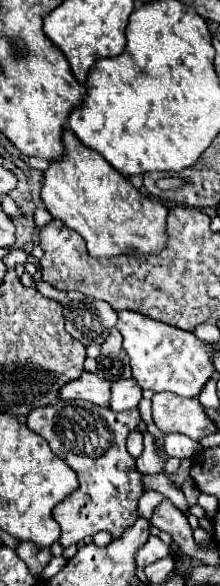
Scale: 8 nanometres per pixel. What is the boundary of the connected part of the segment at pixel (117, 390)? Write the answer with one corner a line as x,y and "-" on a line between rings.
134,378
130,380
120,380
112,384
112,400
110,400
110,408
114,412
124,412
124,410
132,410
138,406
138,402
142,400
142,388
138,386
138,382

